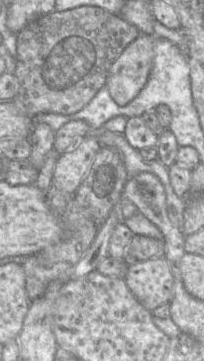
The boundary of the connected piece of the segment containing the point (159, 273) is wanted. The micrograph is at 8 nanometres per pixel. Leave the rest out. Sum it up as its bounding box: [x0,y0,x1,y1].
[124,257,174,312]

